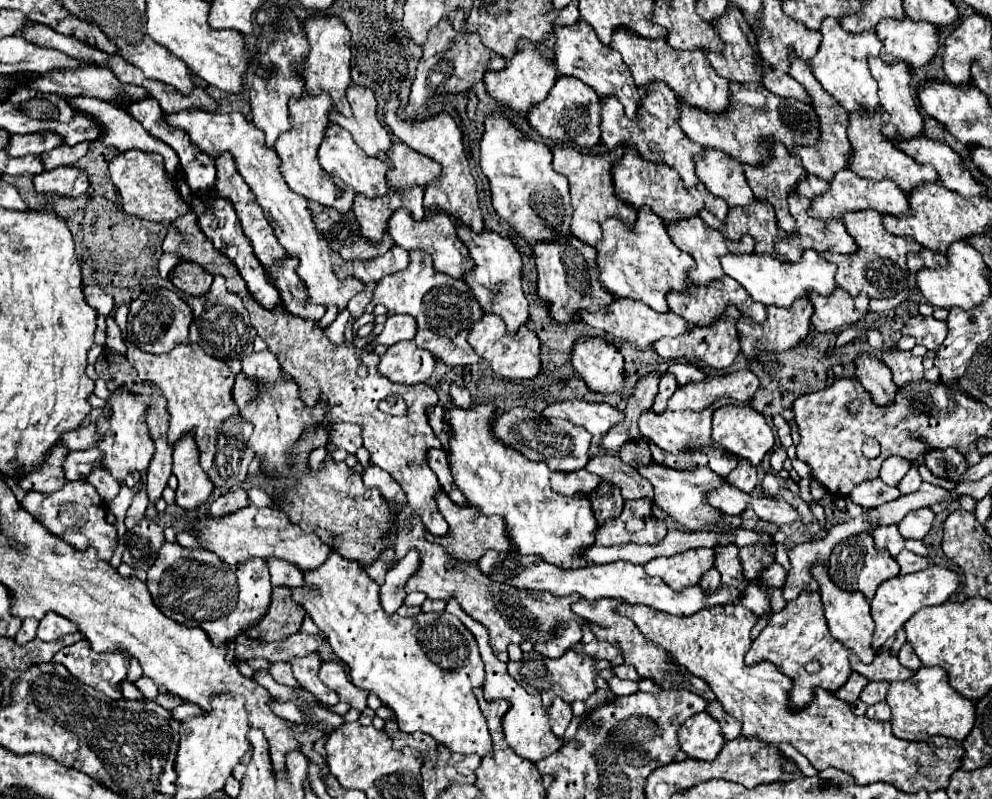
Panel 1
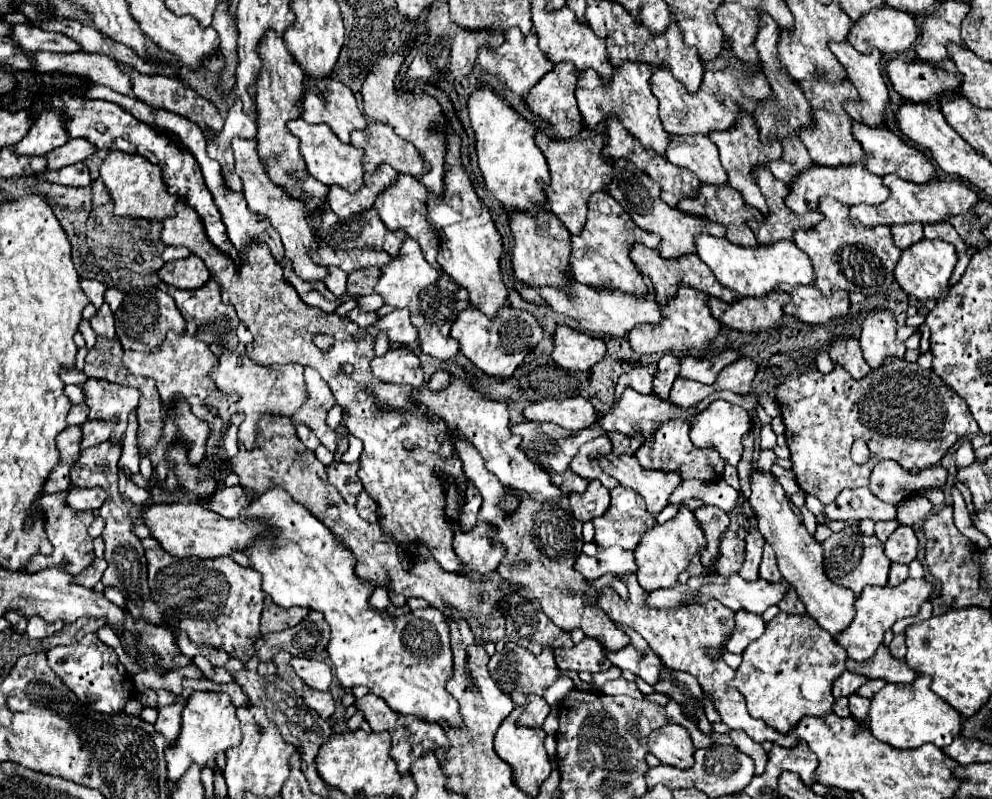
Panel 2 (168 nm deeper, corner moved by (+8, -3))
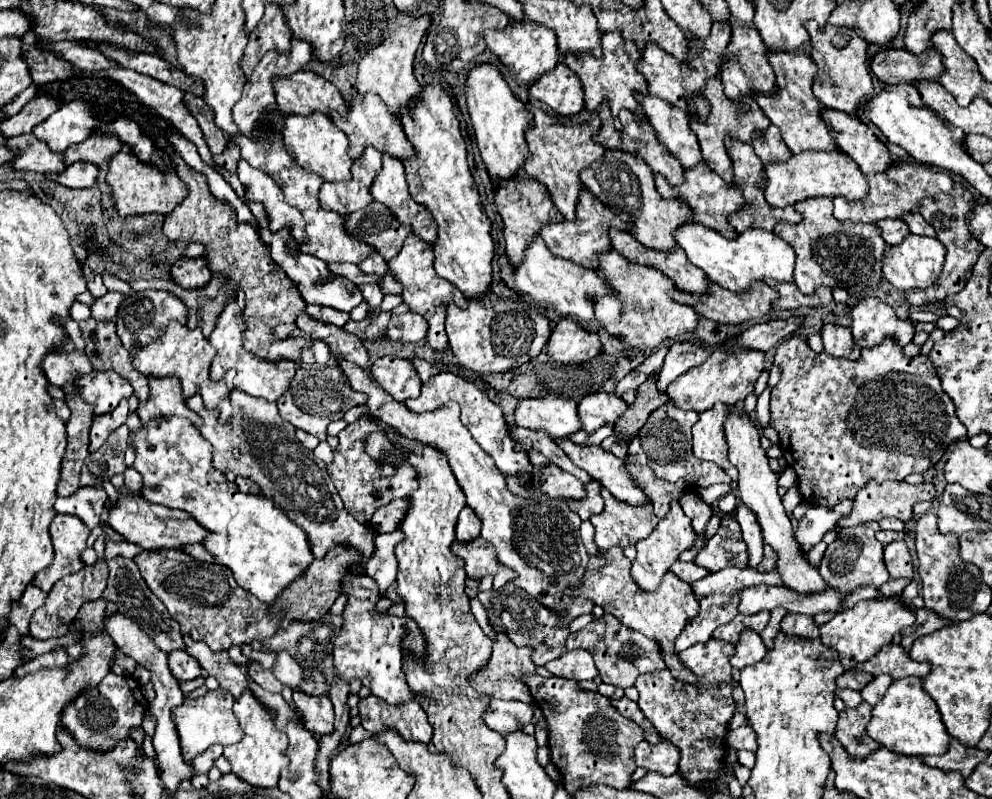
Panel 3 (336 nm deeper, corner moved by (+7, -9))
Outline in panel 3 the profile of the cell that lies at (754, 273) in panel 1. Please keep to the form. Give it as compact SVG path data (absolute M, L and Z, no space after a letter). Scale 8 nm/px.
M686 223L686 227L680 227L676 231L676 243L684 249L690 263L700 267L710 281L736 293L748 291L752 283L762 281L766 277L772 277L780 283L794 281L794 263L796 263L794 247L784 243L774 233L766 233L760 229L746 229L736 239L730 241L700 223Z

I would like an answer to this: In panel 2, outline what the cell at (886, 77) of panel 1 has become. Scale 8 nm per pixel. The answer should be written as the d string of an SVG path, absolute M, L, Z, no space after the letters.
M831 41L829 49L843 65L847 79L859 91L857 109L863 123L871 127L883 127L883 109L887 105L887 83L883 79L881 53L859 53L849 43Z

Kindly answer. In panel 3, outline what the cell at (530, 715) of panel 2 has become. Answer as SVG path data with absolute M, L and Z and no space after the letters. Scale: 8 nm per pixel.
M490 699L490 709L488 709L488 715L484 715L484 721L494 731L508 735L532 723L532 707L528 703L514 701L514 699L512 701Z

